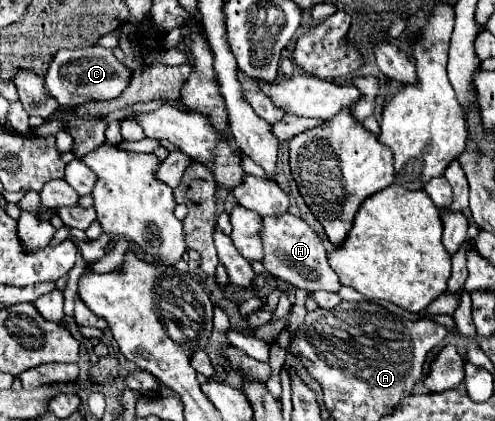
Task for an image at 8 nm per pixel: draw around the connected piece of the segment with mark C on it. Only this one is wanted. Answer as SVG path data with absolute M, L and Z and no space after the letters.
M92 45L86 49L62 49L56 53L48 73L44 75L48 93L56 97L56 101L64 107L74 107L74 105L84 105L88 101L106 101L118 97L130 83L132 71L128 71L112 51Z

